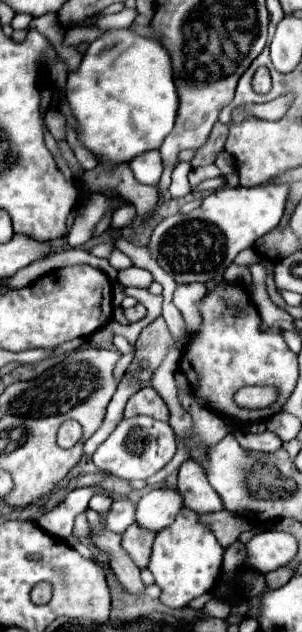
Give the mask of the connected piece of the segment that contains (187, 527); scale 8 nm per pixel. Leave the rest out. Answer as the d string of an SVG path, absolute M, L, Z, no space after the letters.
M183 506L175 522L163 528L153 542L149 570L155 576L155 584L163 590L161 602L169 608L183 608L193 598L211 592L221 576L223 552L225 548L217 542L211 528L199 520L199 514Z

